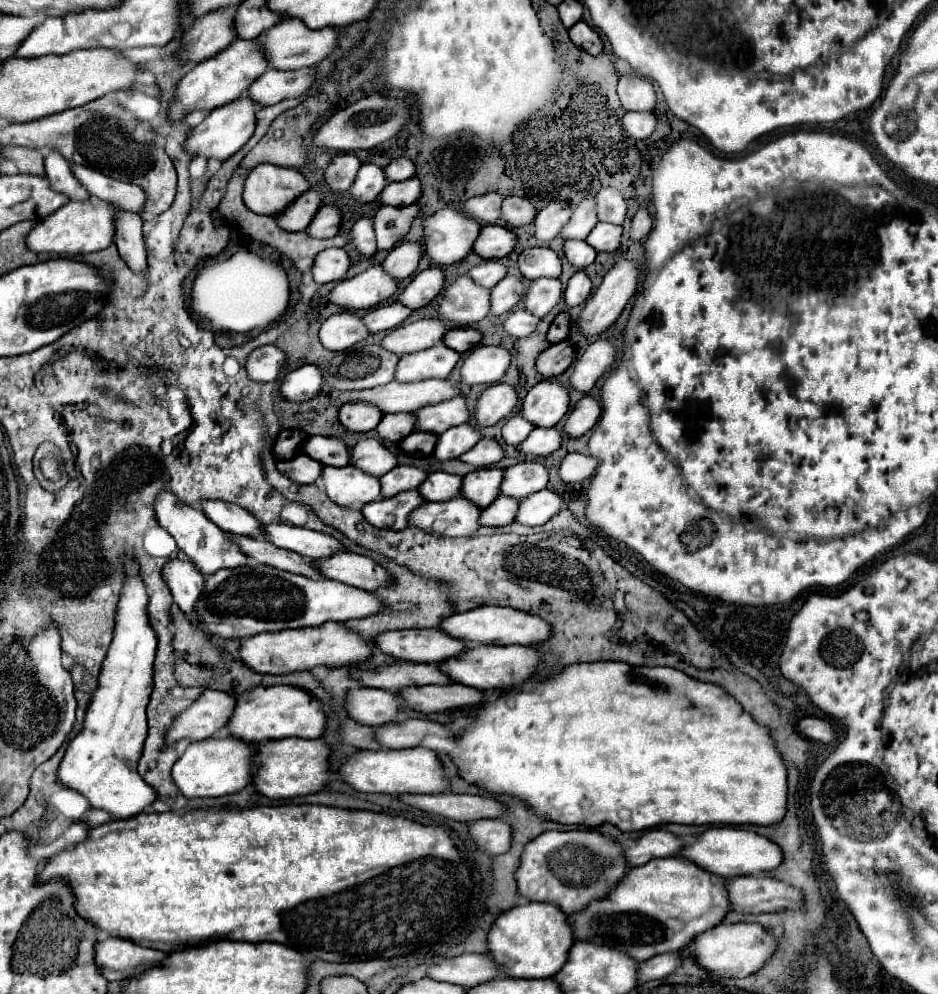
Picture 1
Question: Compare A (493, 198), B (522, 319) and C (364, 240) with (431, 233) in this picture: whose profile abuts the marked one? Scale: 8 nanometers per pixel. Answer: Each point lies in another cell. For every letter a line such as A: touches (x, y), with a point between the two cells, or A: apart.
A: touches (473, 219)
B: apart
C: apart

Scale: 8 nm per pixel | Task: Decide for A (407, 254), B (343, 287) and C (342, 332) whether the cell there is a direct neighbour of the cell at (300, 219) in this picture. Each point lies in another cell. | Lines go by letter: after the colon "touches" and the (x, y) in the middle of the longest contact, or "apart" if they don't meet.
A: apart
B: apart
C: apart

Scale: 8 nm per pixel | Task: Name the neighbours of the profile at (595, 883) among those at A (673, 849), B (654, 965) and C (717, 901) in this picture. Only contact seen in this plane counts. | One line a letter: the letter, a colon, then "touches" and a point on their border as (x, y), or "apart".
A: touches (626, 857)
B: apart
C: touches (605, 896)

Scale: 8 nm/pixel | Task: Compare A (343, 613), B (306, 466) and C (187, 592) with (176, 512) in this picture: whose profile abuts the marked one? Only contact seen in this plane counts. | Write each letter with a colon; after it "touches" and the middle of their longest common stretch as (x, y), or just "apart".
A: touches (227, 568)
B: apart
C: touches (194, 565)

